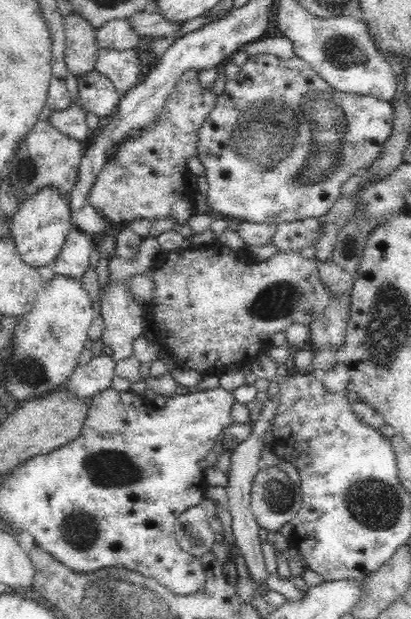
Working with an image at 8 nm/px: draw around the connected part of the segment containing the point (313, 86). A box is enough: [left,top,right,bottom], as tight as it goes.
[197,53,395,225]

